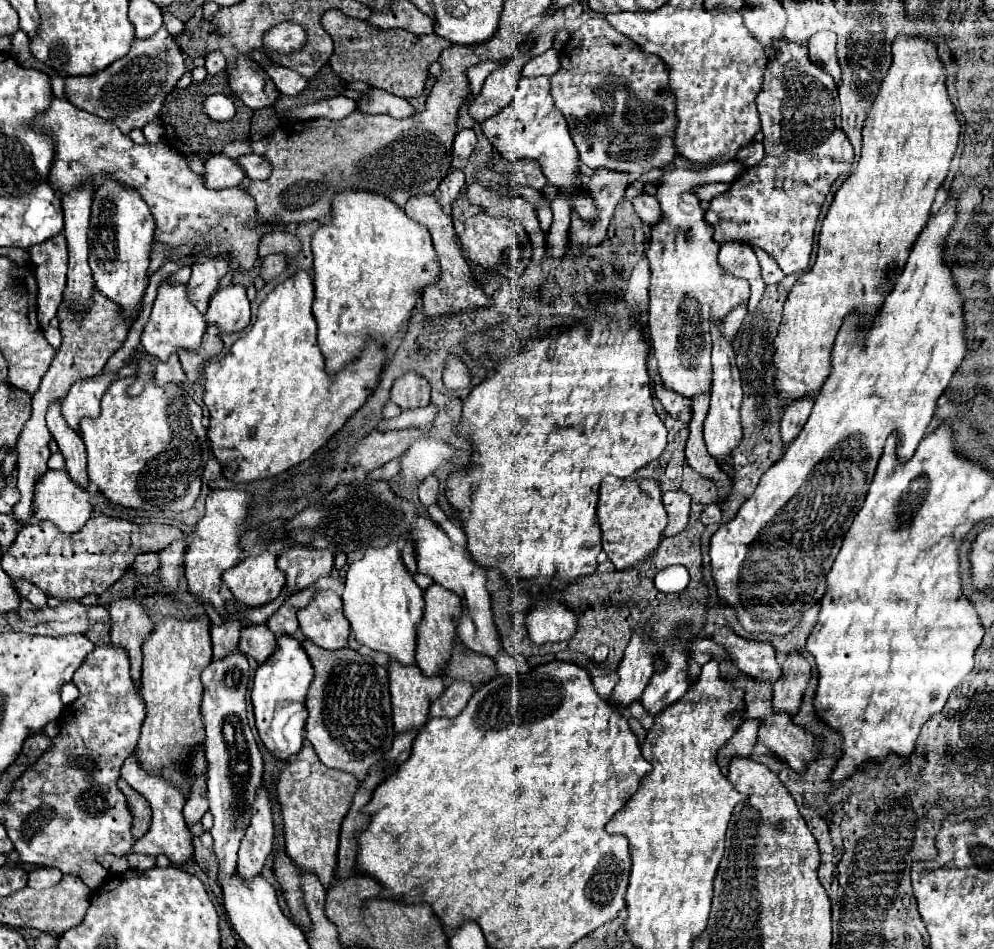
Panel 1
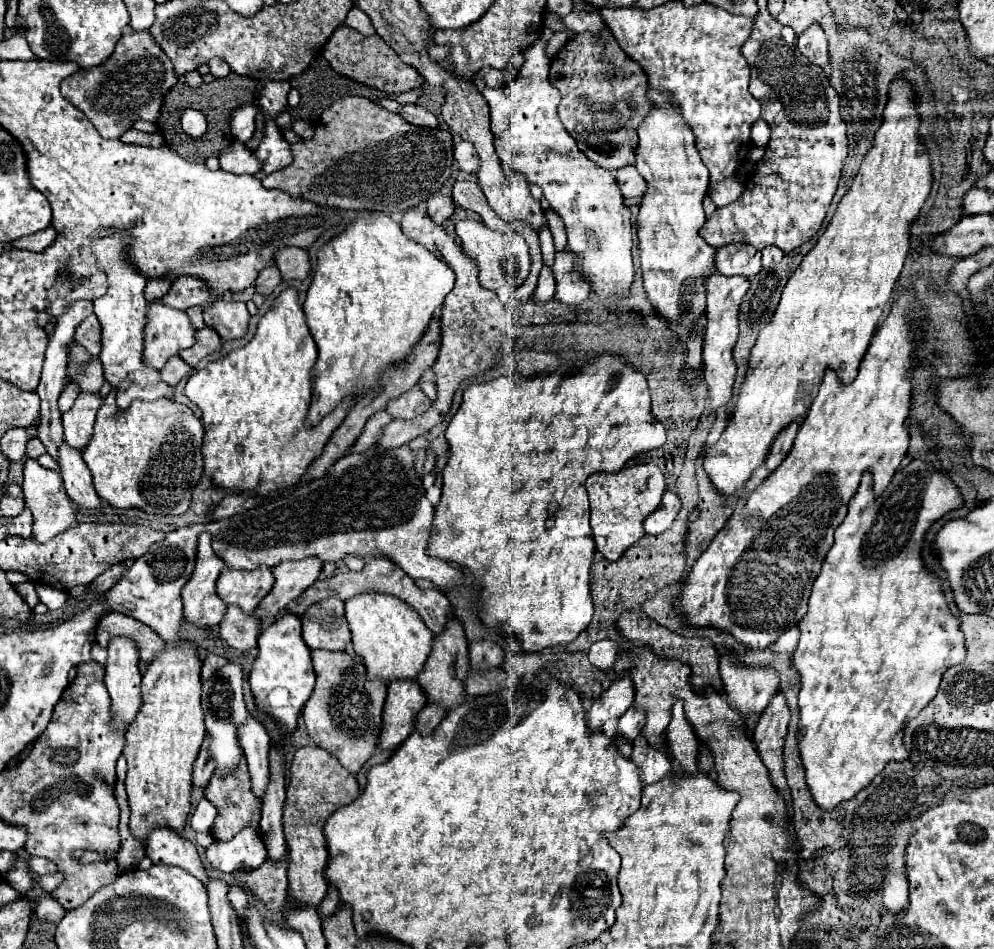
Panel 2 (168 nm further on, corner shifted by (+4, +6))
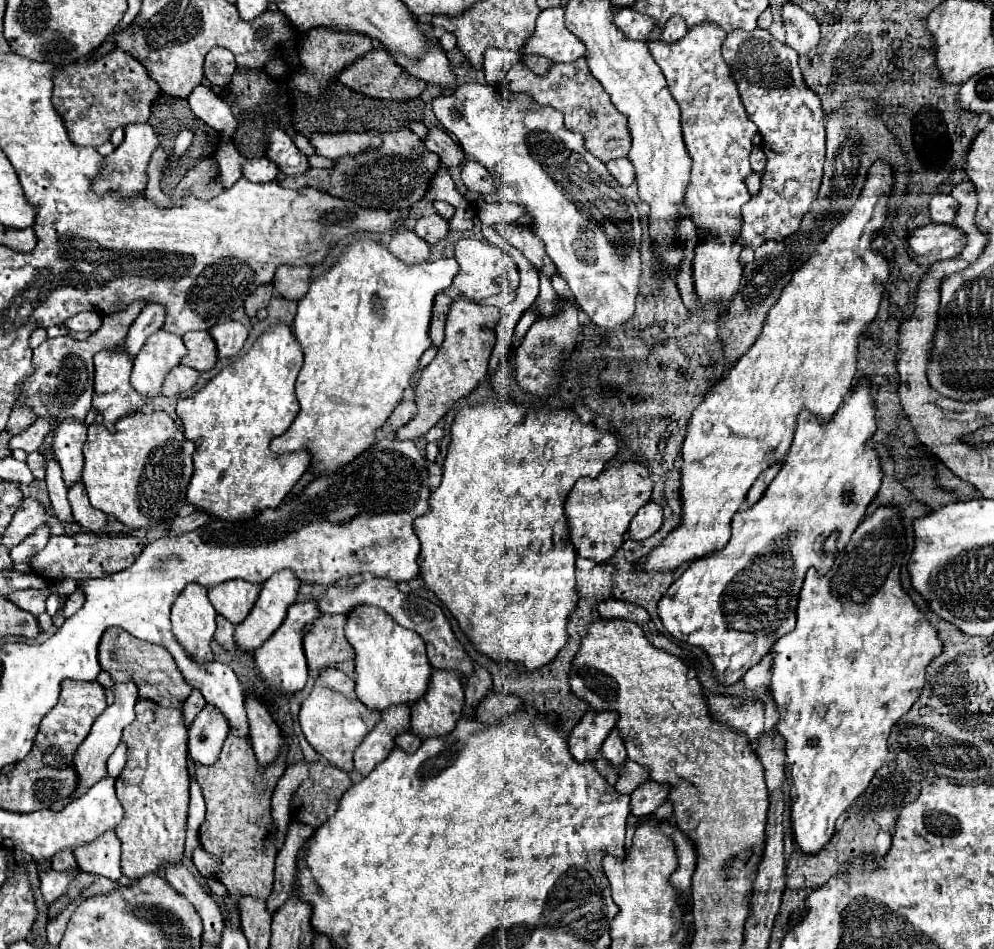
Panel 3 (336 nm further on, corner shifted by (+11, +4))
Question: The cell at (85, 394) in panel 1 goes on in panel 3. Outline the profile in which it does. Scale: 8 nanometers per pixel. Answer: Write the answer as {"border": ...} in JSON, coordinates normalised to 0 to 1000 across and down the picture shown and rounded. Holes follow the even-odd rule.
{"border":[[[79,442],[61,444],[53,458],[53,473],[55,473],[57,486],[61,488],[63,505],[67,513],[81,503],[81,496],[84,496],[81,473],[86,463],[88,463],[88,446]]]}

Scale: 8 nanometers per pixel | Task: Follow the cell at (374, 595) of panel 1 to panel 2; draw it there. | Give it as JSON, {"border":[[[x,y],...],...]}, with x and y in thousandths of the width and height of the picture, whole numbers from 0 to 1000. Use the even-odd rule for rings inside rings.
{"border":[[[364,625],[348,633],[348,652],[354,665],[356,686],[364,692],[370,715],[419,715],[435,686],[435,665],[421,646],[394,627]]]}

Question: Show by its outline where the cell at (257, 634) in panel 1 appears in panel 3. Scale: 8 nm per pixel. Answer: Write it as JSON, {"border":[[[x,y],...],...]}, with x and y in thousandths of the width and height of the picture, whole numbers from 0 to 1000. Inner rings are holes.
{"border":[[[218,650],[218,665],[216,665],[216,675],[224,682],[224,684],[228,684],[228,686],[236,686],[238,684],[238,678],[236,678],[236,671],[234,671],[234,667],[236,667],[236,659],[234,656],[230,656],[226,650]]]}

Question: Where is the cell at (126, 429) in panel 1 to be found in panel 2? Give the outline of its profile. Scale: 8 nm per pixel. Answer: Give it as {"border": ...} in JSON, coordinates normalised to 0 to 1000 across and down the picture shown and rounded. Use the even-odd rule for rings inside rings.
{"border":[[[115,410],[103,423],[95,446],[95,460],[82,475],[82,482],[93,496],[95,515],[101,526],[109,528],[119,536],[141,536],[153,543],[183,543],[191,532],[191,522],[205,496],[203,484],[203,460],[205,448],[195,435],[173,420],[157,420],[157,423],[135,423],[127,433],[121,433],[117,427]]]}

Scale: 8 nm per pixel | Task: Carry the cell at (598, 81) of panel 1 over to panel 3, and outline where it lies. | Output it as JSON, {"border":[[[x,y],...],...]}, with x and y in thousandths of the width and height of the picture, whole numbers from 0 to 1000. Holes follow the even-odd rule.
{"border":[[[580,62],[576,66],[558,66],[546,81],[526,71],[526,66],[520,66],[508,79],[508,85],[514,96],[532,96],[540,109],[554,111],[556,115],[564,117],[568,123],[568,136],[585,140],[591,159],[597,161],[607,172],[611,172],[613,168],[629,165],[633,161],[635,142],[631,125],[615,111],[609,94],[593,77],[589,62]]]}

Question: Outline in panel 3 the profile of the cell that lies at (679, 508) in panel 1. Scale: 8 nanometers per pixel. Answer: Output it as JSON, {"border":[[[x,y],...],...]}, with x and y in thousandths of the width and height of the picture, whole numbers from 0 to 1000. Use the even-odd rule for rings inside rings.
{"border":[[[653,528],[645,538],[635,547],[633,553],[633,566],[639,570],[647,570],[663,560],[667,551],[667,534],[659,528]]]}

